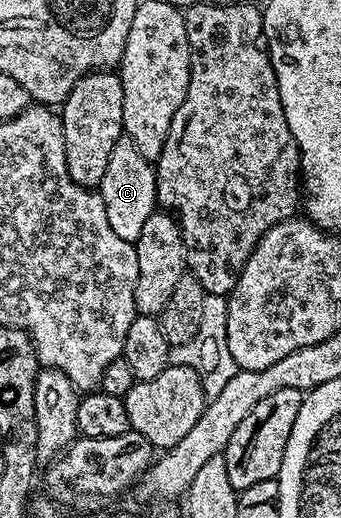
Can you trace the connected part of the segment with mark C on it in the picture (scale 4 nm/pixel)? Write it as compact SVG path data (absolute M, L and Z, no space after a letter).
M125 136L119 138L117 144L113 144L113 152L109 152L109 164L105 167L105 176L98 184L97 193L103 197L105 216L109 216L109 228L113 228L121 240L135 243L137 236L141 236L145 220L156 213L156 192L154 165L147 162L141 152L137 152L133 140Z

